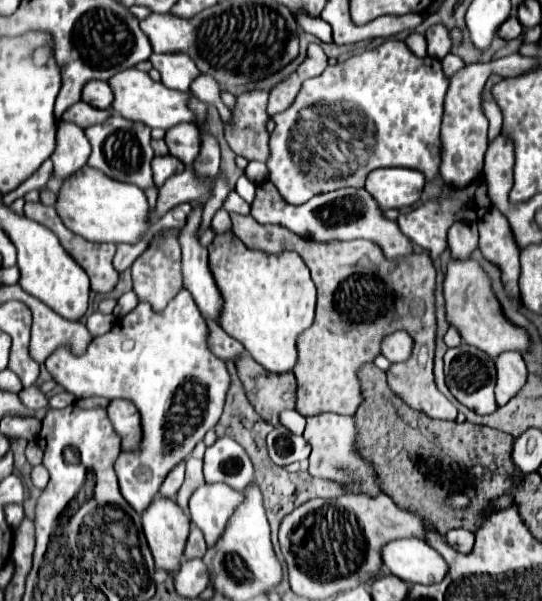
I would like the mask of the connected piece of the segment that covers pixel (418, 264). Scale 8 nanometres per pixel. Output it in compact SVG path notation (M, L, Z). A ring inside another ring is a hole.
M231 213L233 221L233 233L241 237L241 241L249 249L261 249L267 253L277 251L297 251L305 265L311 271L311 279L317 287L317 309L315 309L315 321L313 325L297 337L297 365L295 365L295 377L297 377L297 405L295 411L301 415L317 415L317 413L339 413L339 415L353 415L357 411L357 405L361 403L359 393L359 381L357 381L357 369L365 361L373 361L375 355L379 355L379 343L385 335L393 331L407 331L413 339L413 353L409 361L393 363L387 371L387 383L401 397L411 409L417 409L421 413L431 413L431 419L449 419L455 421L457 409L447 401L433 381L433 351L435 351L435 267L427 253L411 253L397 259L387 259L379 245L373 241L331 241L331 243L317 243L309 241L285 227L277 225L261 225L253 221L251 215L237 215Z

